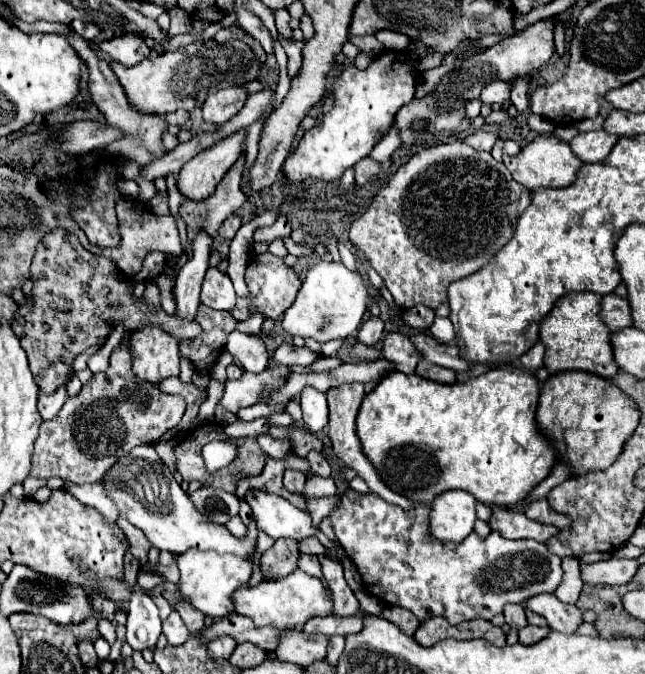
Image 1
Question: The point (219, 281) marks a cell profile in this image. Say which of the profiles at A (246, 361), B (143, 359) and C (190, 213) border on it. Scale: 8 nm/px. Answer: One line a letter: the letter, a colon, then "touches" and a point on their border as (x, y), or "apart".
A: apart
B: apart
C: apart

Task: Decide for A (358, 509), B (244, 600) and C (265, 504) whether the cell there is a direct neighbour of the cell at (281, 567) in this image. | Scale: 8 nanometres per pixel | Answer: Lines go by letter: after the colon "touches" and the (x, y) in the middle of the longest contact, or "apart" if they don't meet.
A: apart
B: touches (282, 576)
C: touches (287, 538)

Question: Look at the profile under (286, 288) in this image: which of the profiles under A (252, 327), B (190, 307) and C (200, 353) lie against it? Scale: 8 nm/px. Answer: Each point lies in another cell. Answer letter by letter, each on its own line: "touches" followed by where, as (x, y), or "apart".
A: touches (252, 316)
B: apart
C: touches (232, 316)

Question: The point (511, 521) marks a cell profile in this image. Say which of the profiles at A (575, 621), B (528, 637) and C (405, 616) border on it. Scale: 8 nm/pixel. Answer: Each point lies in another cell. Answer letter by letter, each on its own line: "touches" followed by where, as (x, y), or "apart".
A: apart
B: apart
C: apart

